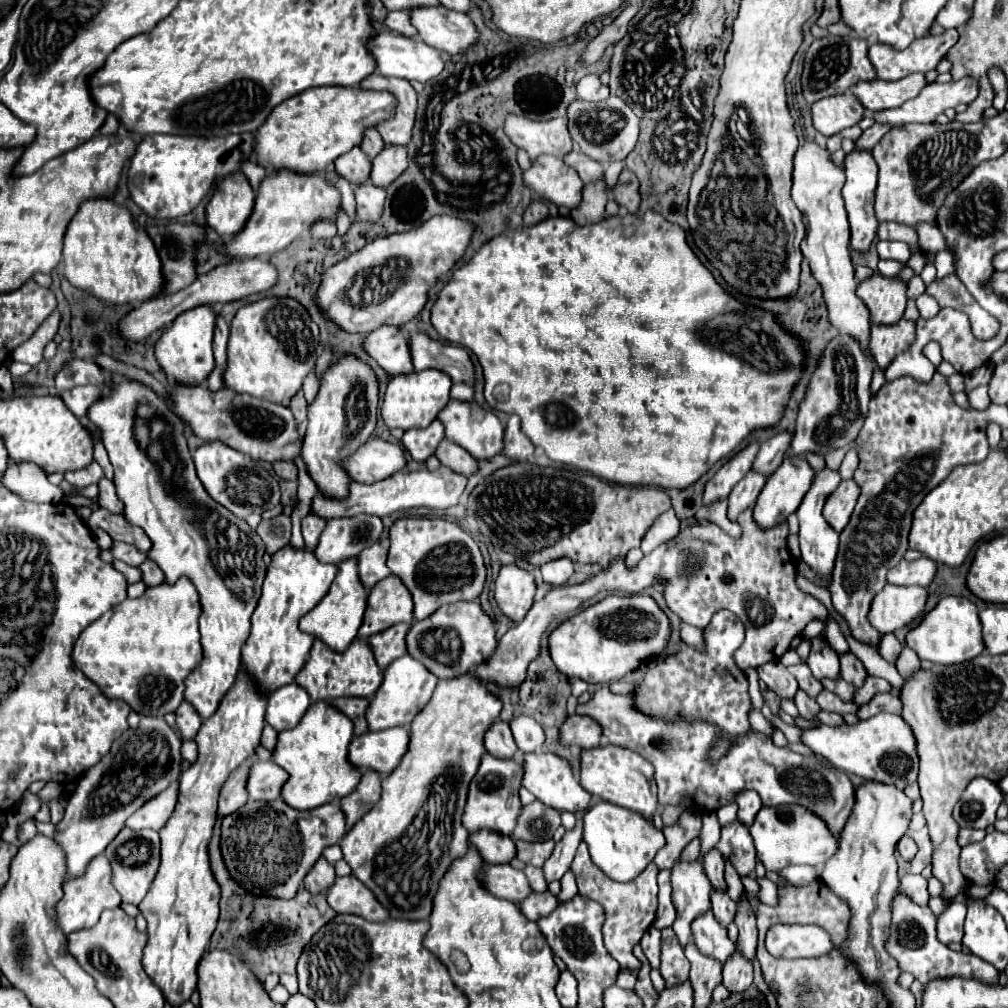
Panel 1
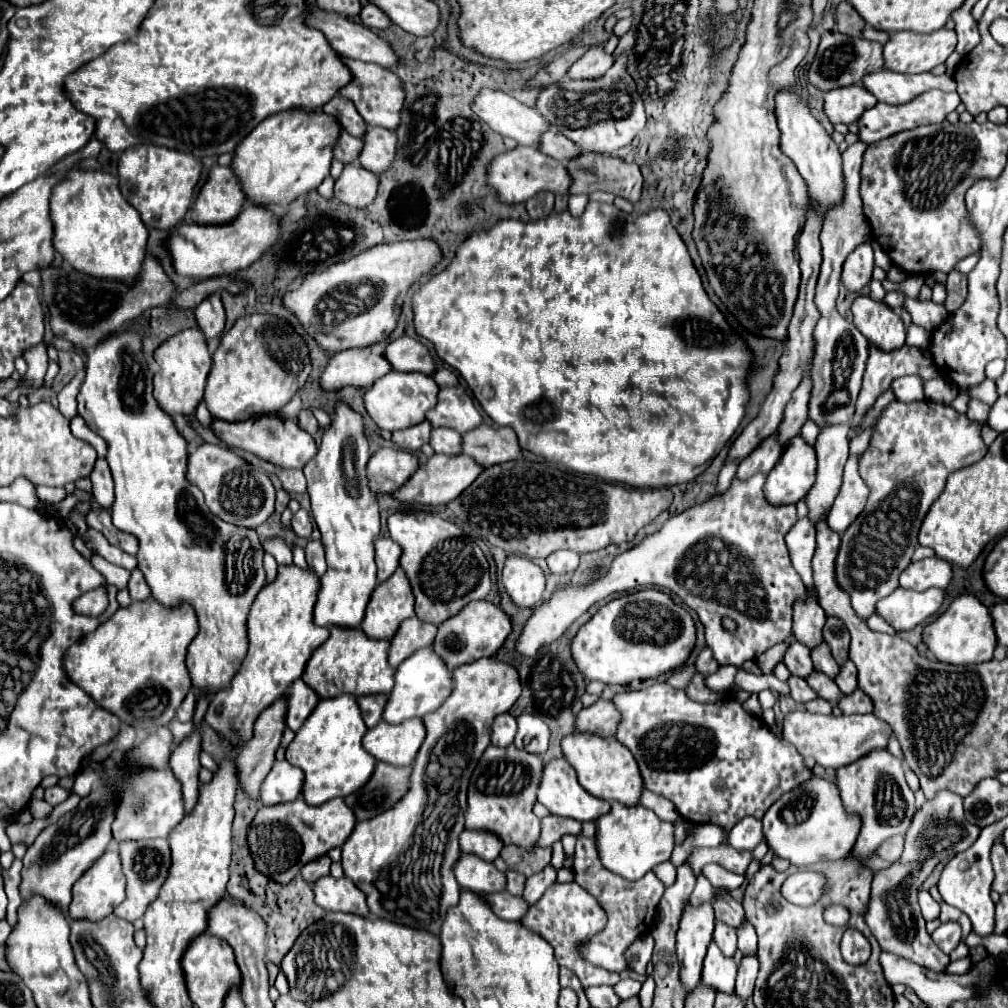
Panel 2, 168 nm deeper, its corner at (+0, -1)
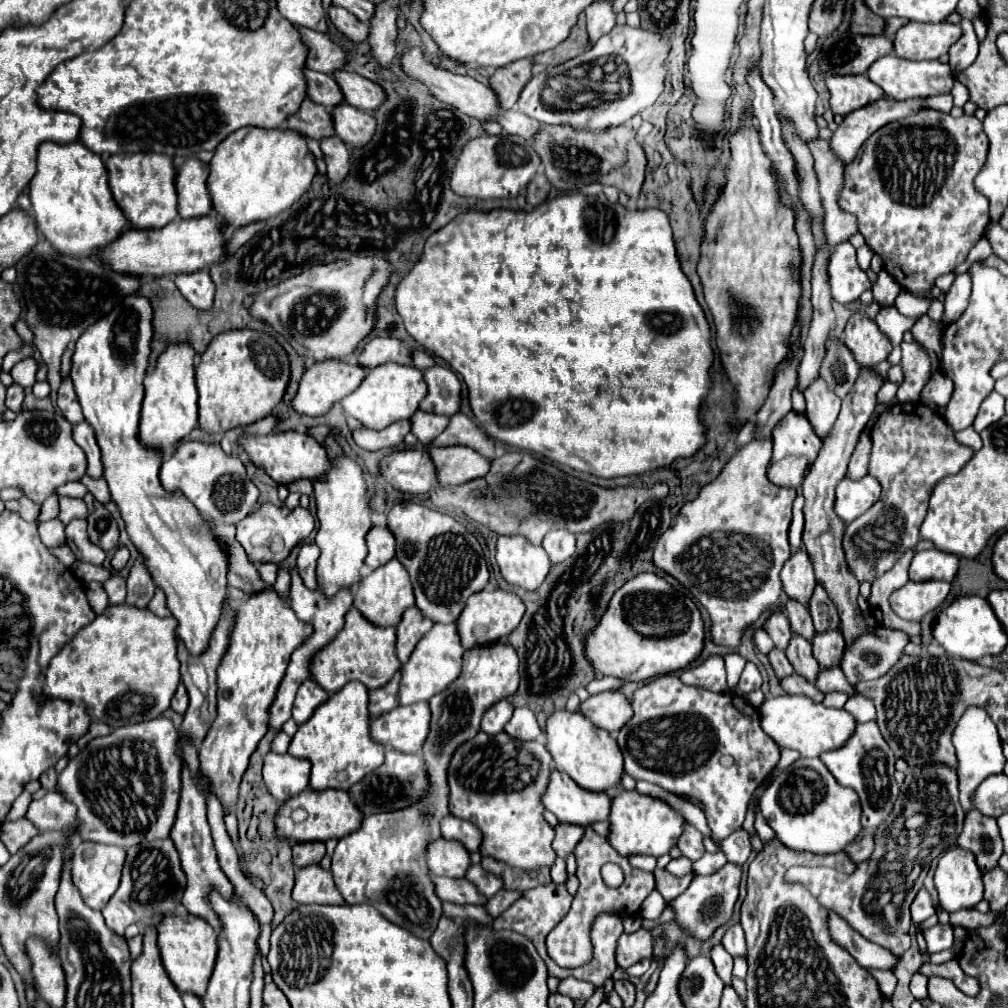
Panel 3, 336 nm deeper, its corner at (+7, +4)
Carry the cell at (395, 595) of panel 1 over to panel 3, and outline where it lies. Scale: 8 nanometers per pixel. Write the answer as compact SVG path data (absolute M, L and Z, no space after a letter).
M396 558L368 572L360 580L354 594L354 608L358 608L376 626L396 626L402 620L404 610L412 604L414 604L414 594L412 594L412 582L410 582L408 570Z

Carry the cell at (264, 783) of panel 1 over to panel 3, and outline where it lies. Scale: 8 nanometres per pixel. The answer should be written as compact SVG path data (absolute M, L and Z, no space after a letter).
M268 752L264 758L264 782L268 792L278 798L278 802L286 802L300 794L308 788L310 766L312 764L306 758Z

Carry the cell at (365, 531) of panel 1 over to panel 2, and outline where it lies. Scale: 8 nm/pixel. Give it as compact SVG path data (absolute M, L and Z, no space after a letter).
M311 539L305 547L307 553L307 565L311 571L315 571L319 577L323 575L323 571L327 571L327 561L325 561L325 547L321 543L321 539Z

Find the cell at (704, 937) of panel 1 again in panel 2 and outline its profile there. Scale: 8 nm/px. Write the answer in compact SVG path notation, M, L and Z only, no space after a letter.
M711 941L705 963L703 963L703 975L701 981L707 985L713 985L717 991L733 991L735 989L735 975L737 975L737 963L735 957L727 957L721 953L715 941Z

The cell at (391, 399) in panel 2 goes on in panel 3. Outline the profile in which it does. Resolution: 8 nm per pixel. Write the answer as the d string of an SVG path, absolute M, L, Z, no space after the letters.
M380 364L372 368L364 376L362 384L352 394L348 394L340 404L348 416L360 420L366 428L382 430L396 420L412 418L412 414L418 410L418 404L426 392L428 388L418 368L402 366L402 364Z

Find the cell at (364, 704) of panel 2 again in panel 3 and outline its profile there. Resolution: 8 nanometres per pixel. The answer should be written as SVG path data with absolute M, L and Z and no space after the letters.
M402 670L396 672L396 676L382 688L370 690L370 714L372 718L390 712L398 706L398 684L400 684L400 674Z

